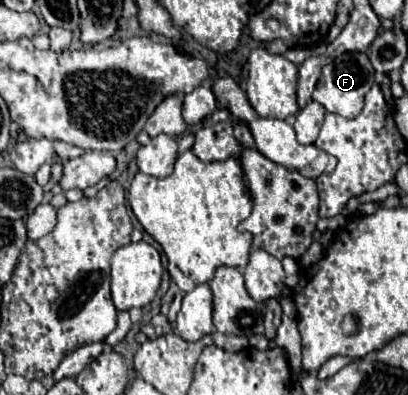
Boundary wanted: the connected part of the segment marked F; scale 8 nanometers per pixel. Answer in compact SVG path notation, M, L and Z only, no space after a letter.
M345 52L337 56L331 64L323 66L321 78L313 92L313 100L325 106L327 112L341 114L343 118L355 118L363 110L363 98L373 86L373 82L375 82L375 70L367 54L365 52Z

